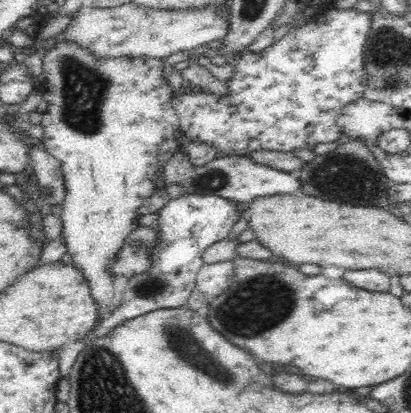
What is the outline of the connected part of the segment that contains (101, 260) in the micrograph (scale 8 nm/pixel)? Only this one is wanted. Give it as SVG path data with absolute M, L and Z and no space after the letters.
M59 41L54 48L43 51L41 55L42 76L45 78L40 86L43 100L37 109L42 117L40 124L45 128L41 144L60 163L60 173L66 187L63 211L59 215L62 239L66 243L67 253L74 259L72 264L89 284L91 297L97 304L96 323L99 324L111 305L115 305L121 297L115 291L115 280L109 267L133 231L138 210L157 189L155 175L159 169L161 143L173 140L180 130L178 113L171 105L171 99L177 93L163 78L166 65L159 59L113 57L111 60L99 60L84 47L68 41Z

